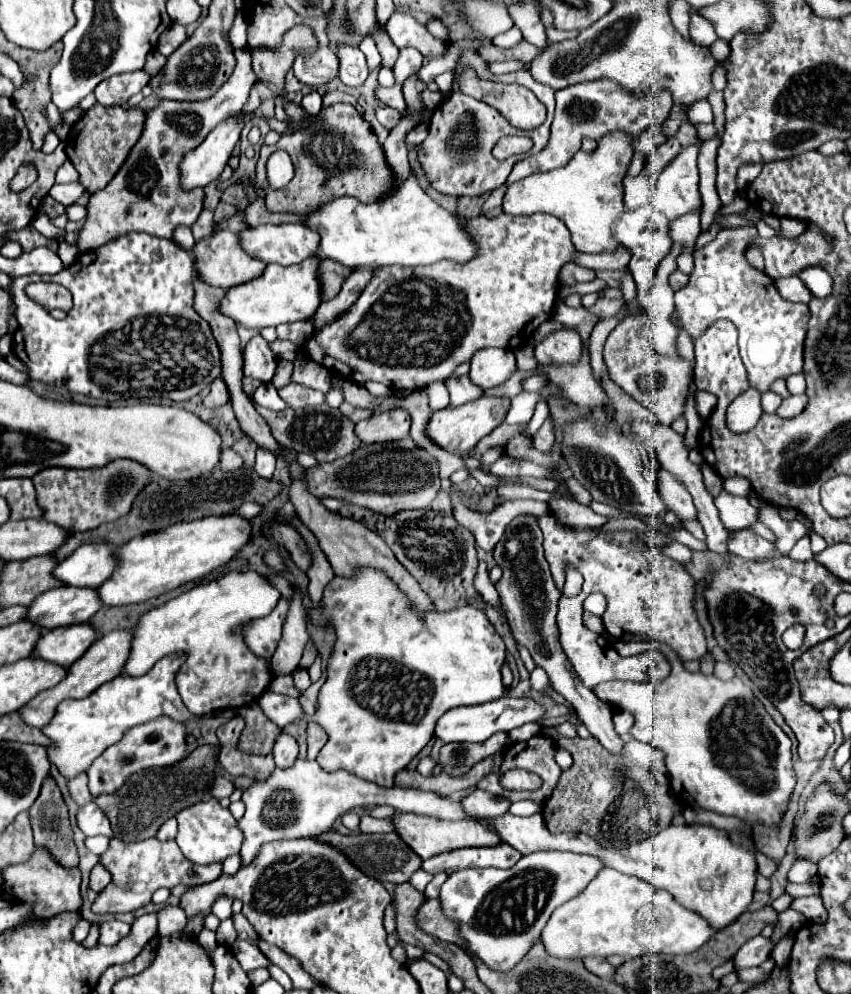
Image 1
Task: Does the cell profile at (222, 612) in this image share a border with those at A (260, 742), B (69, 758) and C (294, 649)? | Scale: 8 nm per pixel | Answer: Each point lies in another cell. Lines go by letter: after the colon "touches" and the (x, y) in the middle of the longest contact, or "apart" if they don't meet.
A: touches (246, 705)
B: touches (175, 680)
C: touches (271, 668)

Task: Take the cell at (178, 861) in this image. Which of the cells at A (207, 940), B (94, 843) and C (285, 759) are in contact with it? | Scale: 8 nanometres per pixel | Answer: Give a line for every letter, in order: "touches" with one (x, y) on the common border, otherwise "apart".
A: apart
B: touches (108, 847)
C: apart

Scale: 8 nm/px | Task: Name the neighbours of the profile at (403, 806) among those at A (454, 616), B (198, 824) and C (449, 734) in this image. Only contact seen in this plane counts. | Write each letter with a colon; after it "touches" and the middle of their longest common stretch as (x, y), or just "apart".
A: touches (352, 774)
B: touches (242, 834)
C: apart

